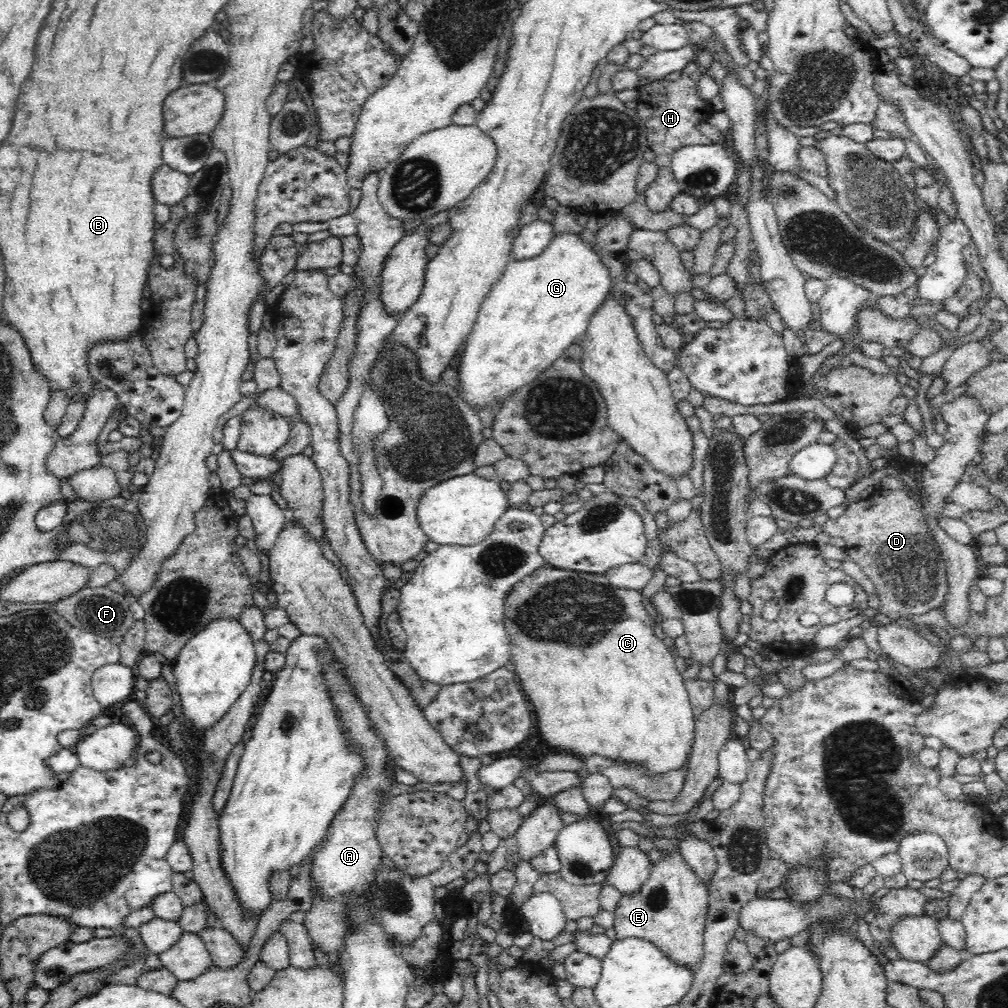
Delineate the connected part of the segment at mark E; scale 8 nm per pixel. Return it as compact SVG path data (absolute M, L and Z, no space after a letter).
M672 850L668 856L662 856L654 866L648 880L642 884L640 890L623 894L616 905L614 912L615 921L613 924L616 930L615 938L641 938L659 947L667 958L674 960L683 966L698 970L698 963L704 958L703 934L709 907L709 890L707 886L696 876L686 859L679 853L679 850Z

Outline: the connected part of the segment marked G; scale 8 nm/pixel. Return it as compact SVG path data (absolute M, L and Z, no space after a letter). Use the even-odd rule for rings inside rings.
M537 219L520 227L512 245L514 259L508 261L504 274L482 301L460 357L458 392L474 411L496 399L502 404L515 390L532 382L586 332L592 316L607 300L612 288L610 272L592 246L594 244L584 242L576 232L555 235L553 223L544 220Z

